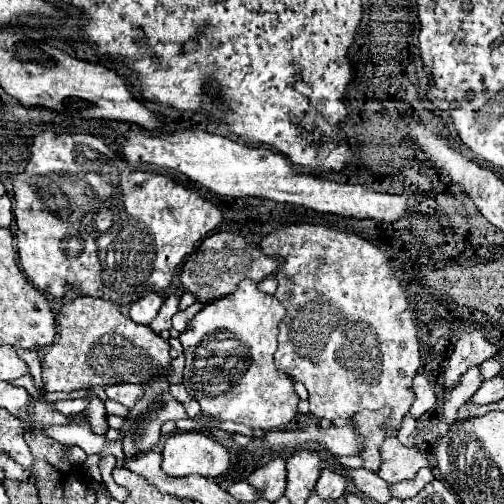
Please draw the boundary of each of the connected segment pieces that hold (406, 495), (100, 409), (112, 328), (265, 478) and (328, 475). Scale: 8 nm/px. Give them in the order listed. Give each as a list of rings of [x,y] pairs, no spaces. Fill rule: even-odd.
[[[425,467],[425,469],[421,469],[413,479],[391,485],[391,493],[393,493],[393,497],[397,497],[397,499],[411,499],[411,497],[415,497],[427,483],[431,483],[433,479],[435,479],[433,471],[431,471],[429,467]]]
[[[91,395],[89,399],[91,399],[91,403],[89,403],[89,407],[83,413],[89,417],[89,421],[93,421],[93,429],[107,429],[103,401],[99,401],[95,395]]]
[[[77,297],[73,301],[63,301],[55,315],[55,343],[47,349],[45,359],[41,361],[43,369],[43,383],[45,391],[63,391],[71,393],[83,387],[105,387],[117,383],[135,383],[145,385],[155,377],[169,377],[173,357],[169,355],[169,343],[161,339],[149,325],[135,323],[127,309],[119,307],[113,301],[97,299],[97,297]]]
[[[283,457],[271,459],[267,465],[259,467],[247,477],[247,483],[263,491],[261,497],[267,501],[277,501],[285,493],[287,485],[287,461]]]
[[[327,467],[327,469],[323,469],[323,473],[315,485],[315,491],[321,493],[321,497],[325,497],[325,499],[339,499],[339,497],[343,497],[345,487],[347,487],[347,477],[343,473],[339,473],[335,467]]]

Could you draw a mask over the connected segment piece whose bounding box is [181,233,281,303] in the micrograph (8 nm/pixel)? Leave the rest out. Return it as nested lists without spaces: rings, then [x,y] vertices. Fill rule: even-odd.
[[[213,233],[183,263],[181,283],[187,291],[193,291],[197,299],[205,303],[205,301],[213,301],[213,297],[223,297],[225,293],[233,293],[241,277],[249,277],[251,281],[259,283],[267,275],[275,273],[279,265],[281,261],[277,257],[267,257],[265,253],[261,253],[261,249],[251,247],[249,243],[245,243],[241,237],[233,233]]]

